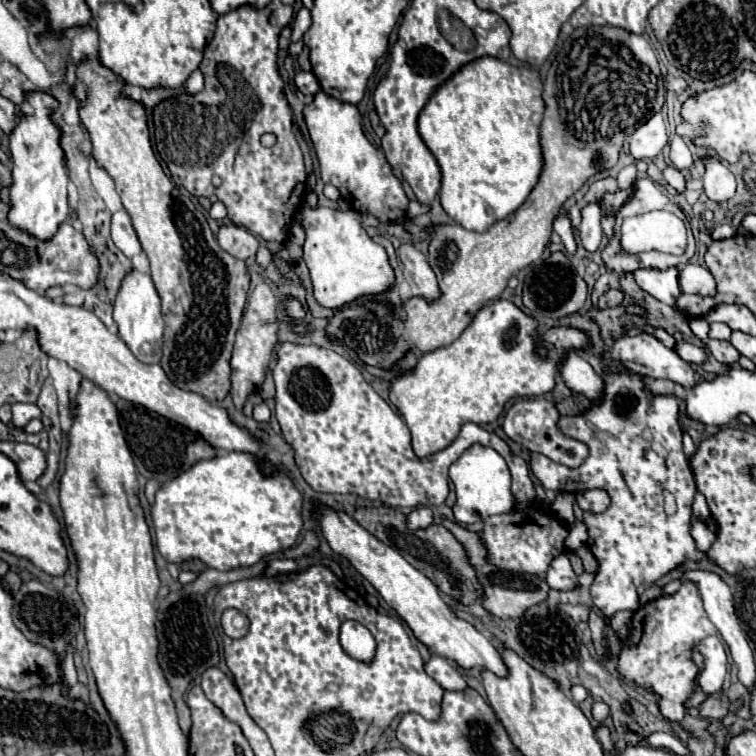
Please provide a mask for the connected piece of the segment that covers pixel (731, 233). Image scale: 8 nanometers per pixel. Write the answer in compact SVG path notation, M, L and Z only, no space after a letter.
M717 225L715 229L713 229L713 233L711 233L711 237L713 239L727 239L727 237L735 237L737 235L737 229L733 227L733 225Z

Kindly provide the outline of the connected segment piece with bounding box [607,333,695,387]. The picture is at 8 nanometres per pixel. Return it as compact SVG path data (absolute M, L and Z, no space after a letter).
M639 333L635 337L621 337L615 341L615 345L611 347L611 351L607 353L607 357L617 359L625 369L639 373L643 377L651 377L651 379L671 379L675 383L681 383L683 387L693 387L695 385L695 377L693 377L693 369L687 361L683 361L673 349L667 349L657 337L649 335L649 333Z

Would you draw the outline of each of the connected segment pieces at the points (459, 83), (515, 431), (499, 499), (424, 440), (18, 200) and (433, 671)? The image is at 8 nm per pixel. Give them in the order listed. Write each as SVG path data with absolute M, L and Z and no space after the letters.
M497 57L469 61L439 85L419 113L419 135L441 169L441 205L445 213L471 231L487 231L495 221L511 215L535 187L543 161L539 145L539 123L543 119L543 83L535 69L513 67Z
M521 399L521 401L515 401L509 407L509 411L505 415L505 421L503 421L503 431L509 439L521 443L523 447L527 447L533 453L543 453L549 459L553 459L555 463L561 463L565 467L579 467L583 463L583 459L587 457L587 445L559 433L557 419L559 419L559 411L555 409L553 401Z
M471 445L451 465L449 477L451 477L455 493L457 493L457 503L453 507L453 513L455 513L455 519L459 523L471 525L471 523L475 523L479 519L487 519L491 515L501 515L501 513L507 513L507 511L511 511L515 507L515 497L511 493L511 477L509 477L507 463L491 447Z
M495 299L483 305L467 325L467 329L461 333L457 341L453 341L447 347L439 347L433 353L421 355L417 367L395 379L391 385L391 401L401 411L411 435L413 435L413 449L419 457L433 455L441 449L445 449L459 433L459 427L463 423L493 423L505 403L513 397L539 397L549 391L553 391L559 369L567 357L569 351L585 351L591 345L591 337L577 329L577 327L551 327L541 329L537 319L523 313L515 303L505 299Z
M27 91L25 105L27 107L21 107L17 111L15 129L9 133L9 151L13 159L9 221L11 225L25 229L37 239L49 239L57 231L59 223L63 223L69 215L69 173L61 147L63 131L53 121L53 113L59 107L59 101L45 91Z
M433 655L433 657L425 663L425 671L427 671L445 691L455 691L455 693L459 693L459 691L467 689L467 683L465 683L465 679L463 679L463 673L461 673L453 663L449 663L449 661L443 659L443 657Z

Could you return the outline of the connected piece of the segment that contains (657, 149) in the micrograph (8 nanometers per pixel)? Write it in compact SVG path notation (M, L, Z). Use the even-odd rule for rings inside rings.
M655 113L631 135L629 149L635 159L653 159L663 151L667 141L669 141L669 135L667 135L663 117L661 113Z

